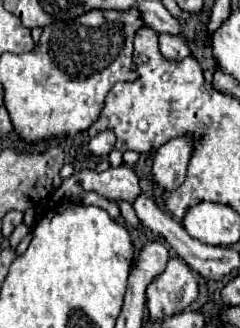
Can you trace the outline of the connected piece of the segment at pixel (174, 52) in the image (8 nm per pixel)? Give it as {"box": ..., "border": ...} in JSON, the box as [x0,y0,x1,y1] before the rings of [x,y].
{"box":[158,36,190,62],"border":[[[158,36],[158,44],[160,44],[160,54],[172,62],[180,62],[190,54],[188,44],[180,36]]]}

